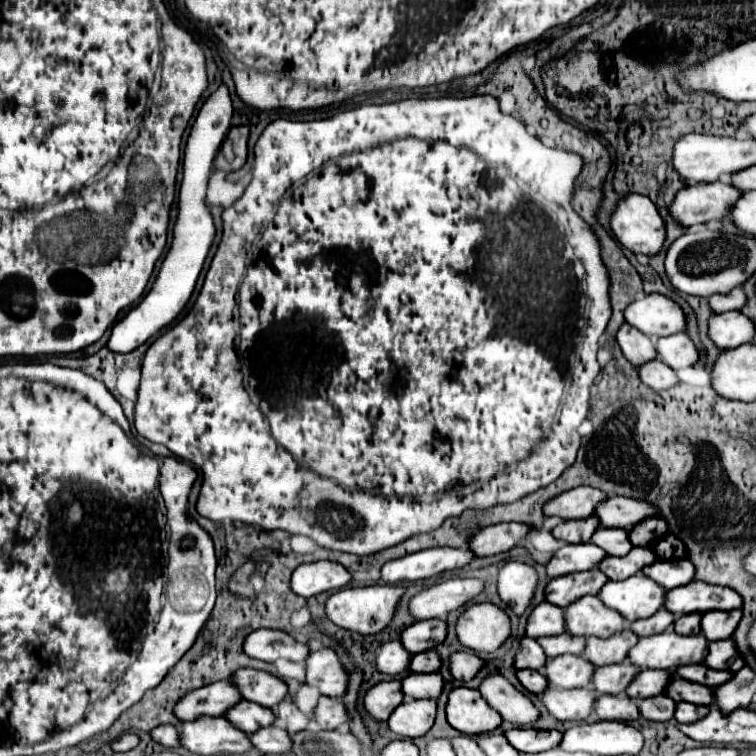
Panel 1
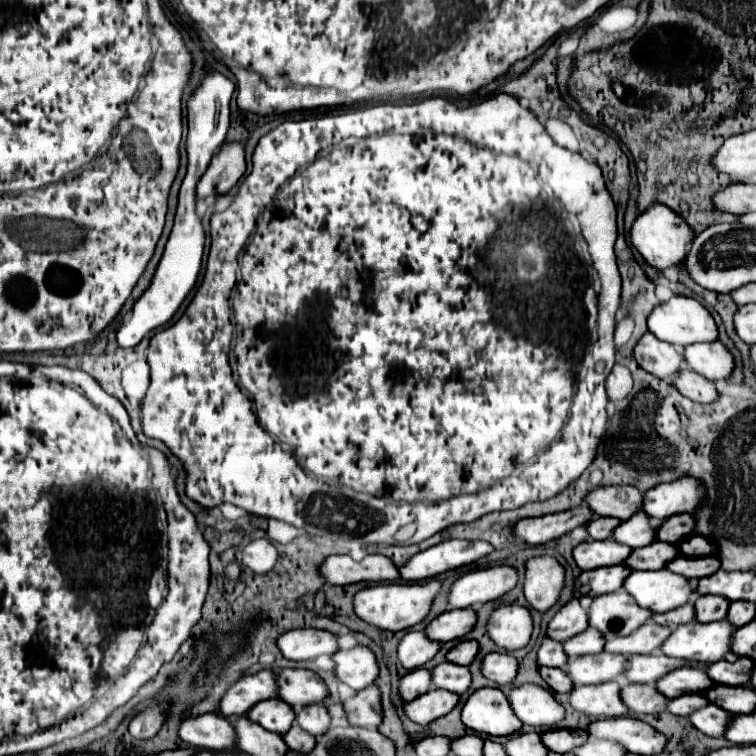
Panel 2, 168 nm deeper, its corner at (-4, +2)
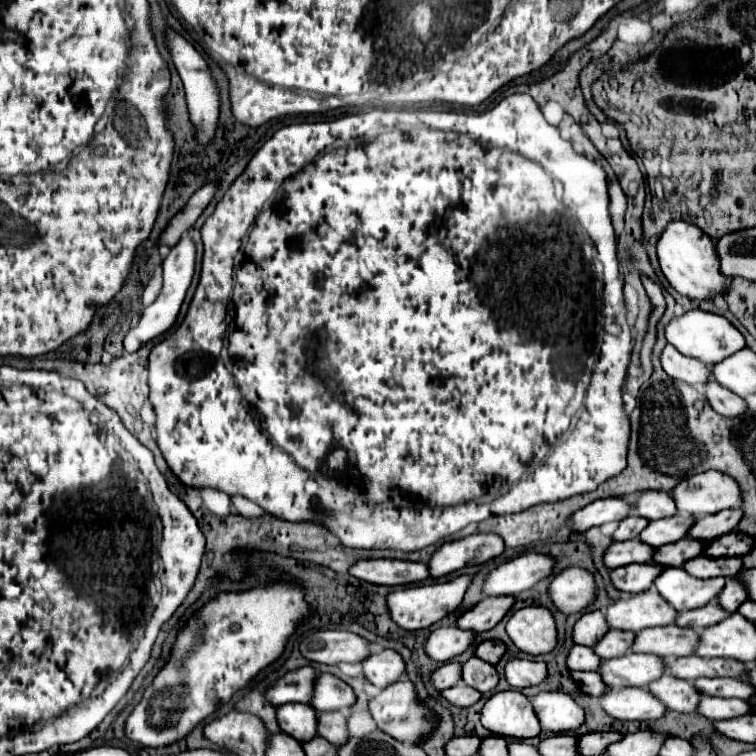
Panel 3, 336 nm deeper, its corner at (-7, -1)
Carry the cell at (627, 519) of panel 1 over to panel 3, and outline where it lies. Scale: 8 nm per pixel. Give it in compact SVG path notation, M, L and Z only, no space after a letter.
M707 471L683 479L673 489L673 497L679 513L695 517L735 509L743 503L735 479L731 479L731 475L723 475L721 471Z

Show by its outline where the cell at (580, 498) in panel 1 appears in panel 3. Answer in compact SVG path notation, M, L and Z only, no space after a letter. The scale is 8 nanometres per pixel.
M645 491L641 497L633 501L635 515L645 519L663 519L675 515L675 501L671 499L671 493L665 491Z

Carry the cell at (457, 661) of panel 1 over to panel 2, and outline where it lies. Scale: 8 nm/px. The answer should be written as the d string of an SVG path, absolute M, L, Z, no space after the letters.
M492 652L482 658L482 674L498 684L510 684L516 678L518 670L518 660L510 654L502 652Z

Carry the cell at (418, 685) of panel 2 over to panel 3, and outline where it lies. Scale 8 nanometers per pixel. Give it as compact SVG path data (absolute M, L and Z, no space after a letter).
M443 663L437 671L433 671L431 681L439 691L457 685L461 681L461 663Z

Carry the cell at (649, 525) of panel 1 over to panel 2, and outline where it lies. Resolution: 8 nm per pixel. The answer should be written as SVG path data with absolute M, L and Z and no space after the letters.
M674 514L666 518L658 530L656 530L656 540L668 542L668 544L678 544L684 540L688 534L692 534L694 528L694 518L692 514Z

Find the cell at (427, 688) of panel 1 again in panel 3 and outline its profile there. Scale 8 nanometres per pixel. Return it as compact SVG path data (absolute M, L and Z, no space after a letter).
M471 657L469 661L463 663L463 683L467 683L469 687L475 687L477 691L489 693L497 687L499 683L499 673L495 669L495 665Z

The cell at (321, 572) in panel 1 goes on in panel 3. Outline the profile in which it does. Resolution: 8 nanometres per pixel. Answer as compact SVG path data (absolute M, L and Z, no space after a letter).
M361 559L349 569L349 573L375 585L409 585L429 577L425 563L401 559Z

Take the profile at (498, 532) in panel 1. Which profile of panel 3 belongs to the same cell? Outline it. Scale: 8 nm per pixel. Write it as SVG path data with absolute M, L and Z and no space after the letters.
M625 497L597 499L571 517L569 529L583 533L591 527L603 525L603 523L609 523L609 521L621 521L629 515L631 515L631 503Z

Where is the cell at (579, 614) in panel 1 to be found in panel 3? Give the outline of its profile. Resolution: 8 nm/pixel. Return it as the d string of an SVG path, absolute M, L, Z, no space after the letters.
M655 591L623 595L607 609L607 623L611 629L639 633L647 627L671 625L677 611Z

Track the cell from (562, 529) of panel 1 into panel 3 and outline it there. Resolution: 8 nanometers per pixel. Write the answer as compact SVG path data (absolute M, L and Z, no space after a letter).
M627 517L621 521L619 529L613 533L615 541L627 541L627 539L635 539L639 535L639 531L643 531L643 527L647 527L647 519L639 519L639 517Z

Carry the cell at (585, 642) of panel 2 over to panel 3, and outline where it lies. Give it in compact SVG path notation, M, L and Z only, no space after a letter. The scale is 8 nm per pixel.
M611 629L603 639L597 641L597 645L593 649L601 659L611 659L611 657L625 655L631 649L633 641L635 641L635 633Z

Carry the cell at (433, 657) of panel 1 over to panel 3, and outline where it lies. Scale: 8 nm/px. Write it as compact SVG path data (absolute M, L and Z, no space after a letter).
M493 639L493 641L483 641L483 643L479 643L479 645L477 645L475 655L477 655L479 659L485 659L485 661L489 661L489 663L497 665L497 663L499 663L499 659L503 657L505 649L507 649L507 647L505 647L505 643L503 643L503 641Z

